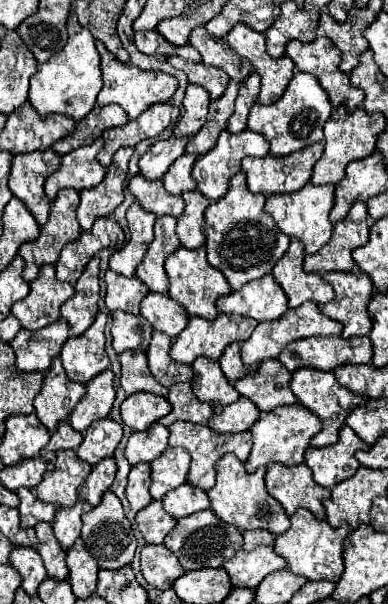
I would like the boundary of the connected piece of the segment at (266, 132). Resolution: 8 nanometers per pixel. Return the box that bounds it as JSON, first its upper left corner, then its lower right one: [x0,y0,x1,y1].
[248,72,332,156]

